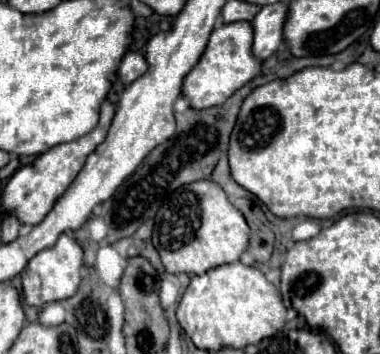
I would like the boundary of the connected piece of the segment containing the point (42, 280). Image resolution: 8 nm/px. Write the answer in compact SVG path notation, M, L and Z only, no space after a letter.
M64 232L58 242L42 252L38 252L24 268L22 272L22 292L24 292L24 300L30 306L44 306L48 302L54 300L64 300L76 294L78 284L82 280L82 262L84 252L80 248L80 244L76 242L76 238L68 232Z

